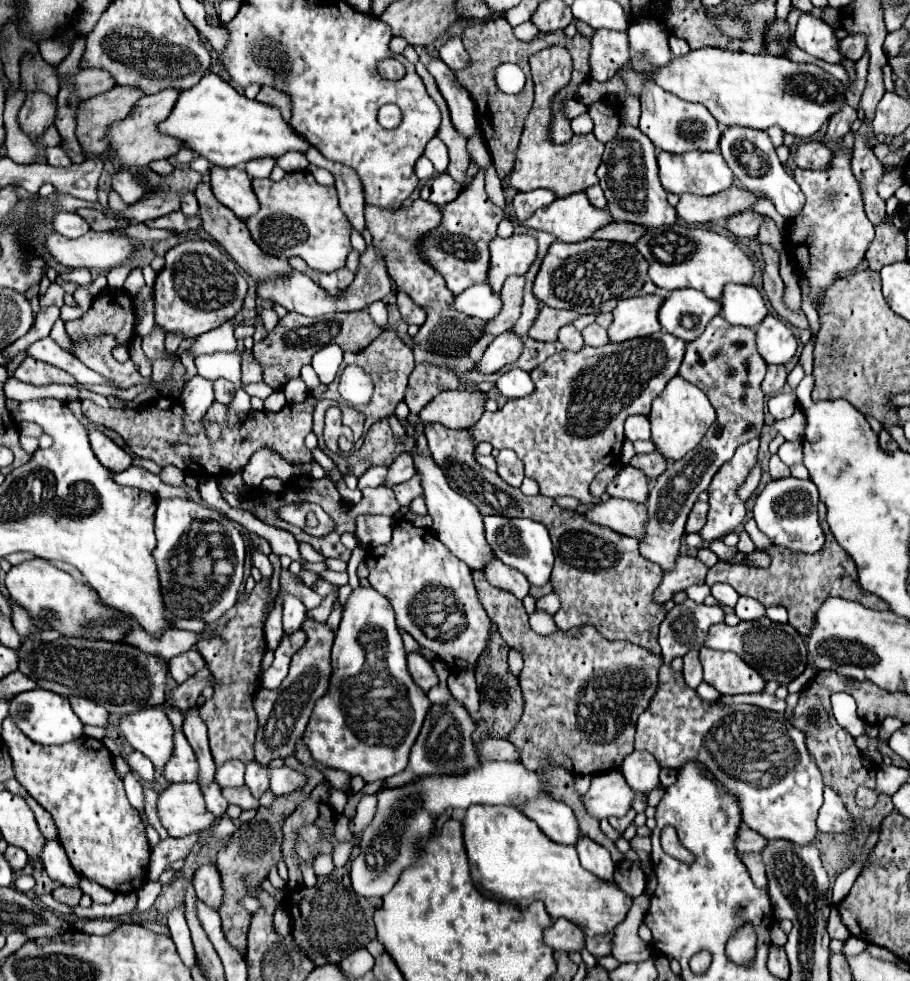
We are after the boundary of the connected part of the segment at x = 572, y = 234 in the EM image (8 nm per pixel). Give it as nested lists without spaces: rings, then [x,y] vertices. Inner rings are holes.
[[[578,192],[574,196],[564,196],[564,198],[556,198],[550,206],[540,208],[534,212],[534,216],[530,216],[526,222],[522,222],[526,228],[536,228],[536,230],[546,230],[552,232],[560,242],[582,242],[592,238],[592,234],[600,228],[604,228],[606,224],[614,222],[612,214],[608,212],[608,208],[596,208],[590,204],[588,196],[584,192]]]

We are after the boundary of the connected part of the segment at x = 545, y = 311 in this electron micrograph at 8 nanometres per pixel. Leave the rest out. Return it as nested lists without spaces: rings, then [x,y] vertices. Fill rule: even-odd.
[[[542,306],[538,320],[530,328],[530,336],[534,340],[556,342],[558,330],[566,324],[572,324],[576,318],[578,318],[578,314],[572,312],[572,310],[556,310],[556,308],[550,308],[550,306]]]

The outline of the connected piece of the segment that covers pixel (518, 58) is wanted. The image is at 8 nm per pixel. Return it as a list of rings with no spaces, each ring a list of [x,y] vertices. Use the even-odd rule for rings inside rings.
[[[494,18],[494,20],[488,20],[488,22],[482,22],[482,24],[470,24],[464,28],[464,34],[462,34],[462,42],[464,42],[464,48],[466,52],[470,54],[470,68],[468,70],[460,70],[456,72],[460,84],[474,96],[472,100],[476,102],[476,116],[478,116],[478,122],[482,126],[482,134],[486,138],[486,144],[490,148],[490,154],[492,154],[492,162],[494,162],[494,168],[496,168],[496,174],[500,180],[504,180],[512,168],[514,168],[514,160],[516,160],[516,148],[518,148],[518,142],[520,142],[520,134],[522,134],[522,126],[524,126],[524,120],[532,108],[532,100],[534,100],[534,94],[532,94],[532,78],[530,78],[530,66],[528,66],[528,58],[536,52],[540,52],[542,48],[550,48],[554,44],[566,44],[566,48],[570,50],[572,54],[572,60],[574,60],[574,74],[572,74],[572,80],[570,84],[558,94],[554,96],[552,102],[552,124],[550,127],[552,140],[557,144],[565,144],[572,138],[572,128],[570,118],[566,118],[564,110],[562,110],[562,102],[566,98],[574,98],[576,94],[576,88],[590,80],[590,64],[588,64],[588,58],[590,58],[590,40],[586,36],[582,36],[580,32],[574,36],[574,38],[568,38],[564,34],[564,30],[556,30],[556,32],[540,32],[532,42],[522,42],[514,36],[512,32],[512,26],[508,24],[506,18]],[[504,62],[514,62],[518,66],[522,66],[524,74],[526,74],[526,86],[520,94],[504,94],[496,88],[496,80],[494,80],[494,70],[504,64]]]

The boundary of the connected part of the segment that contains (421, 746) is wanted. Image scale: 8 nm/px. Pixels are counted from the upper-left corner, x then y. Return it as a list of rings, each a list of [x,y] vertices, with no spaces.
[[[452,698],[446,704],[432,704],[424,718],[424,726],[418,734],[418,740],[410,752],[408,768],[402,774],[384,780],[380,790],[400,786],[416,776],[460,776],[476,768],[480,764],[480,758],[478,758],[476,742],[472,740],[474,728],[476,728],[476,720],[468,714],[468,710],[458,700]]]

